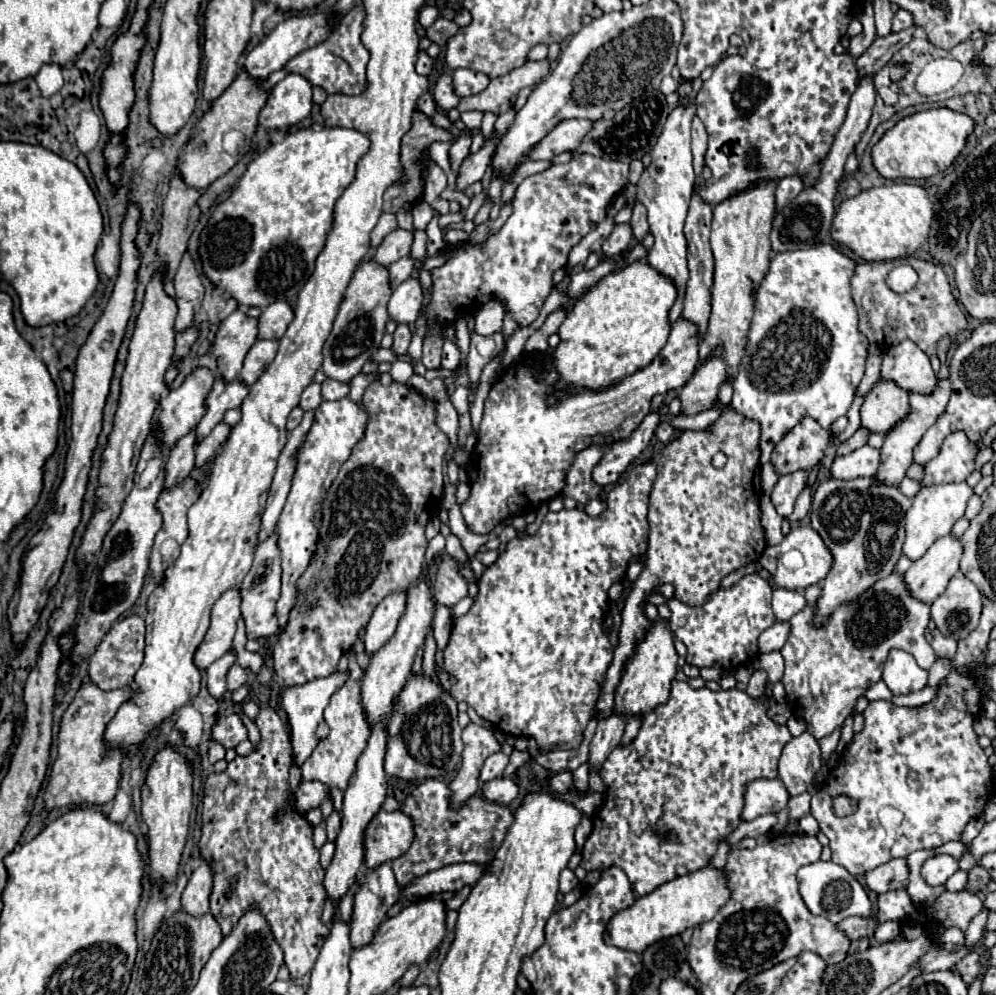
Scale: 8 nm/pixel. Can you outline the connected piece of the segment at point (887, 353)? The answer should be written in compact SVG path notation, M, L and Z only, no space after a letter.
M902 340L884 350L882 378L894 380L906 392L930 392L936 384L928 356L912 340Z

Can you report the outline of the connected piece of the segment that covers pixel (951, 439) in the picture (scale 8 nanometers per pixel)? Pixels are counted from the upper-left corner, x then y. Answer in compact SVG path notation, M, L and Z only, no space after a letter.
M964 430L948 434L940 446L938 456L924 464L920 486L964 482L974 472L976 454L978 444L972 442Z

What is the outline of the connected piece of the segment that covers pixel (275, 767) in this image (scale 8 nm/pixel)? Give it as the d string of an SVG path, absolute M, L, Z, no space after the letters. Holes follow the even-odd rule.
M262 706L256 716L260 730L260 744L248 756L236 756L228 762L228 768L220 774L210 774L204 782L202 798L202 836L198 842L200 856L208 862L214 884L210 892L210 914L222 928L222 936L228 936L238 920L252 908L264 914L274 940L284 950L284 964L290 970L290 978L302 978L308 974L320 954L320 948L330 934L322 922L322 908L326 902L324 868L318 864L318 848L312 842L312 826L296 810L290 808L288 770L294 764L290 732L284 720L272 706ZM230 782L240 782L242 790L234 800L224 798L224 790Z

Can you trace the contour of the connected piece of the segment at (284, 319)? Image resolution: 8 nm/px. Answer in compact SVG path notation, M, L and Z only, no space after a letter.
M274 302L268 308L262 310L260 318L258 318L258 338L266 340L280 340L286 332L286 324L290 324L290 320L294 318L294 310L288 302Z

